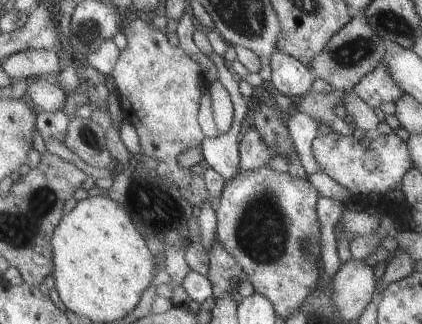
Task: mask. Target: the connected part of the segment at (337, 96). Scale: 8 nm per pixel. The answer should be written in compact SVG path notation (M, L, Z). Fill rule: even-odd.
M313 91L313 93L307 93L299 101L297 111L317 117L319 123L329 125L333 133L351 137L353 135L353 127L349 125L349 119L341 119L341 117L335 115L335 107L337 105L345 105L345 97L347 97L345 91L333 91L329 95L321 95L321 93Z

